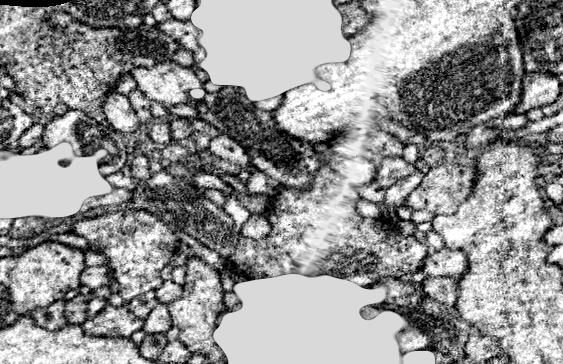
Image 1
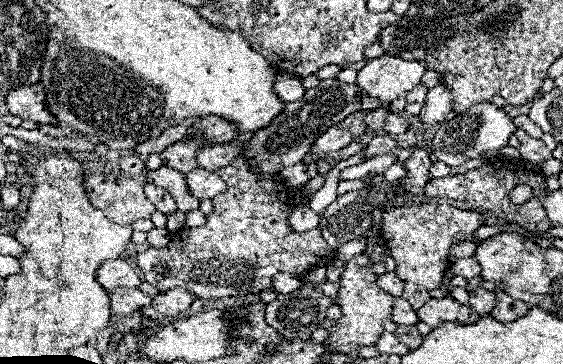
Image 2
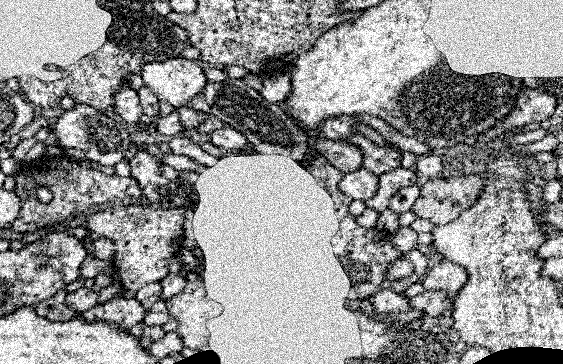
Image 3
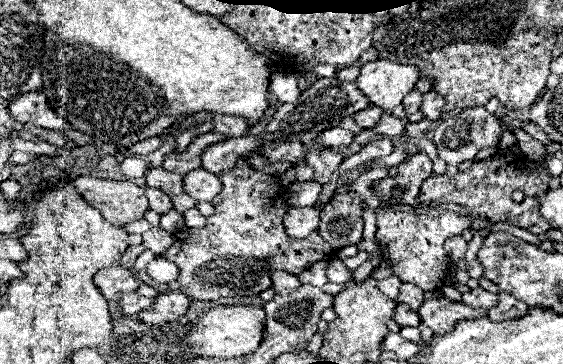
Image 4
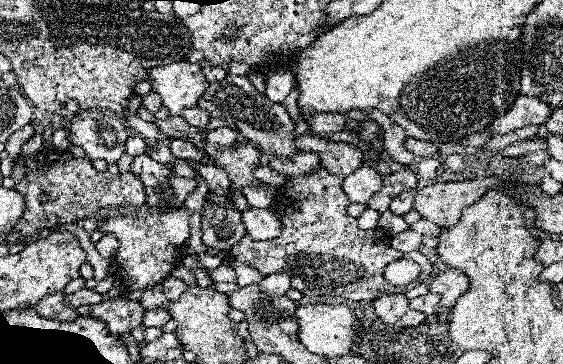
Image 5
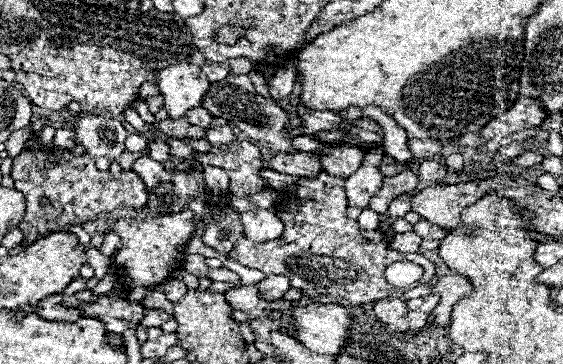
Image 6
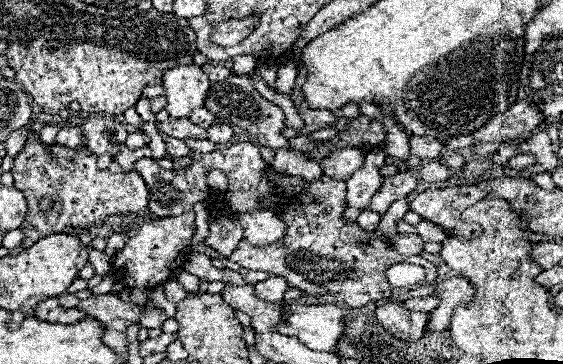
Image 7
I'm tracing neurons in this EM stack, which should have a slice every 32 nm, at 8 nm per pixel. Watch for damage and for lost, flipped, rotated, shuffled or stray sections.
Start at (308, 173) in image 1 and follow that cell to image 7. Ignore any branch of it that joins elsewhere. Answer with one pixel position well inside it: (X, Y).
(235, 100)

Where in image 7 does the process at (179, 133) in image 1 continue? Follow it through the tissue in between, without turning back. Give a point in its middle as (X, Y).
(202, 117)

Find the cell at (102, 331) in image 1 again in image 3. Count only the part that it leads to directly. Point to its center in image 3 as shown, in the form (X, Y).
(124, 313)

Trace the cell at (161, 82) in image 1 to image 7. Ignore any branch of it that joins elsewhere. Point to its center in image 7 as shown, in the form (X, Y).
(187, 87)

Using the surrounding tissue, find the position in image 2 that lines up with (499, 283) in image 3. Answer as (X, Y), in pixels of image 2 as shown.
(63, 283)

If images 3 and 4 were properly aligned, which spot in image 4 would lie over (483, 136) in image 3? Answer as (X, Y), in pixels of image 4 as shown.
(79, 136)

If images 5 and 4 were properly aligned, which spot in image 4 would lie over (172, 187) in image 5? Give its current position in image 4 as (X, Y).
(390, 187)

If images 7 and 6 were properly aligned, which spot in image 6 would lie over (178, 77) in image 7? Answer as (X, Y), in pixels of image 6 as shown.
(178, 77)

